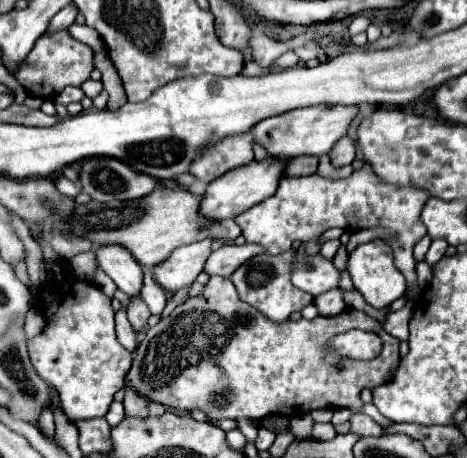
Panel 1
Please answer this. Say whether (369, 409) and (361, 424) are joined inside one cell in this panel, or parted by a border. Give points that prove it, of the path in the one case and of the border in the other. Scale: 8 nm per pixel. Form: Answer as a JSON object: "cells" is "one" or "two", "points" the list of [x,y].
{"cells":"two","points":[[352,416],[355,414],[367,415],[367,417],[373,419],[375,423],[378,423],[378,425],[381,425],[383,428]]}

